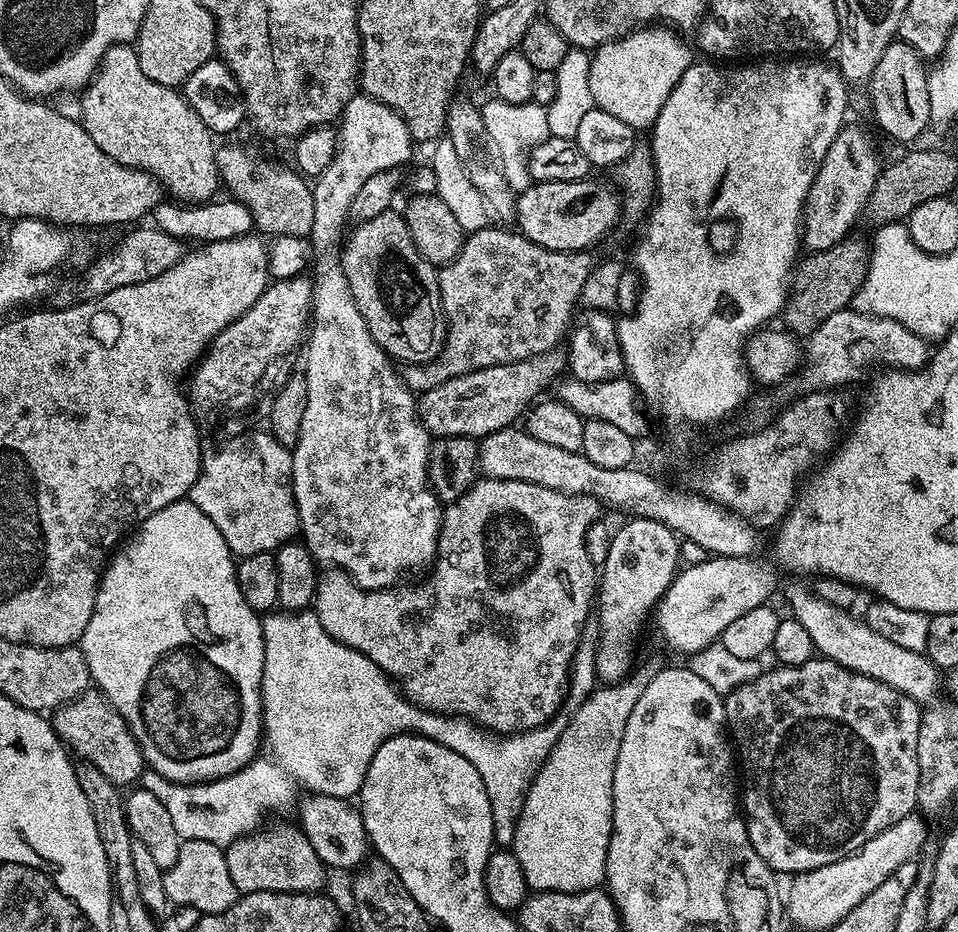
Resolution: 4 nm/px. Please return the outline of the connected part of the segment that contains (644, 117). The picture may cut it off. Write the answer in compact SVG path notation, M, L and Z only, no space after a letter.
M640 30L631 36L621 36L618 40L606 42L595 49L589 59L588 82L593 105L606 114L612 114L619 121L626 122L626 126L633 130L651 129L662 106L666 106L666 98L670 98L670 90L678 86L678 78L682 78L682 74L686 74L686 70L694 63L691 50L680 41L683 39L679 35L668 30L652 31L656 30Z

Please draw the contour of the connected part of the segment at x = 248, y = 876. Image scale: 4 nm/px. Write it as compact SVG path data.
M295 823L272 824L249 832L224 849L226 867L234 878L237 893L250 892L315 892L324 884L326 866L314 854L310 842Z

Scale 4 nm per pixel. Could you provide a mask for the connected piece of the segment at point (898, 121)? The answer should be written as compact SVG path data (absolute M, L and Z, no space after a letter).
M894 42L886 46L882 58L870 81L872 88L872 112L876 115L876 124L892 140L901 140L908 144L916 140L932 124L930 114L930 90L928 72L924 68L921 56L908 44Z

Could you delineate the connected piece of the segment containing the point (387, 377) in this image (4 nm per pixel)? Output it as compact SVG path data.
M357 94L352 97L352 101L348 103L345 108L343 114L340 116L338 121L338 135L336 137L336 153L333 156L333 161L330 162L325 172L321 176L315 177L314 183L311 185L312 189L312 197L314 198L314 226L312 227L312 234L310 237L310 241L312 243L312 256L311 256L311 268L310 268L310 279L312 282L312 314L310 317L310 331L306 336L306 348L308 344L308 361L305 362L304 368L302 368L302 374L306 378L306 414L302 414L302 426L298 430L298 438L296 439L296 443L294 447L291 449L290 455L292 458L292 475L290 477L290 487L292 489L292 497L294 498L294 502L296 503L296 509L298 510L298 518L300 519L300 530L299 535L302 537L302 543L304 543L307 548L310 550L310 554L312 555L312 559L316 561L317 565L320 566L331 566L333 568L339 568L341 572L347 572L348 577L355 582L356 585L360 588L364 588L368 592L373 592L374 590L378 590L379 588L391 588L393 586L399 585L401 583L402 577L400 575L403 572L408 572L411 568L424 568L427 569L429 565L433 563L436 559L436 543L438 542L438 538L440 537L440 517L442 515L442 504L441 501L436 499L436 496L432 492L432 487L428 485L428 450L430 447L430 433L424 428L424 423L420 421L420 414L418 411L418 400L414 393L404 385L403 379L398 375L398 372L395 372L392 367L394 367L393 361L389 359L389 357L385 356L384 351L379 348L379 346L374 342L374 338L370 334L370 330L366 326L366 322L362 318L362 314L358 314L358 306L354 302L354 298L350 294L350 286L346 282L346 274L344 273L344 267L340 265L340 257L341 257L341 246L342 246L342 235L345 233L346 227L344 228L344 224L347 225L349 223L348 219L348 211L350 210L350 202L354 198L354 194L358 194L358 190L362 190L362 182L366 182L366 178L370 178L372 174L378 174L379 172L385 172L386 170L390 170L391 168L399 169L401 167L400 164L404 164L408 159L412 156L412 147L414 147L414 141L412 139L412 135L408 132L408 127L406 126L404 120L400 115L398 115L395 110L392 108L388 108L382 102L378 102L377 100L369 100L367 96L363 94Z

